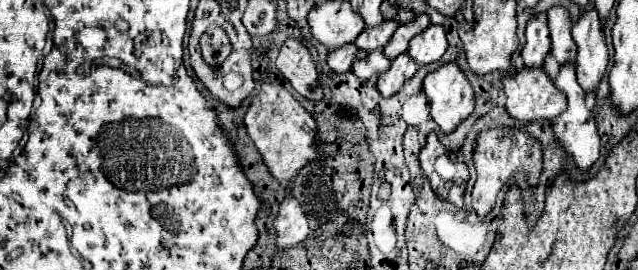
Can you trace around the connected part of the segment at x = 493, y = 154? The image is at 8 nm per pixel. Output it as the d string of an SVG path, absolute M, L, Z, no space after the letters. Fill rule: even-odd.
M496 125L490 127L476 137L476 147L474 147L474 163L478 171L476 185L472 189L472 207L478 215L488 215L490 209L494 207L496 195L502 189L504 183L514 179L516 173L526 173L530 177L530 183L536 185L542 169L542 145L536 137L526 133L524 129L508 127L508 125Z

